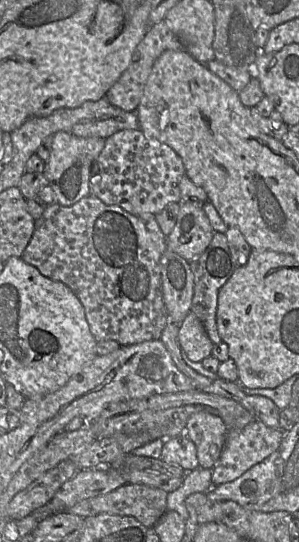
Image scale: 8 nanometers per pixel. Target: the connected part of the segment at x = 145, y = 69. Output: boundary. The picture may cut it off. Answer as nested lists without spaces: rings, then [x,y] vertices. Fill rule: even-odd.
[[[161,21],[149,28],[131,64],[106,93],[110,104],[127,112],[136,111],[155,61],[167,50],[186,51],[165,21]]]

